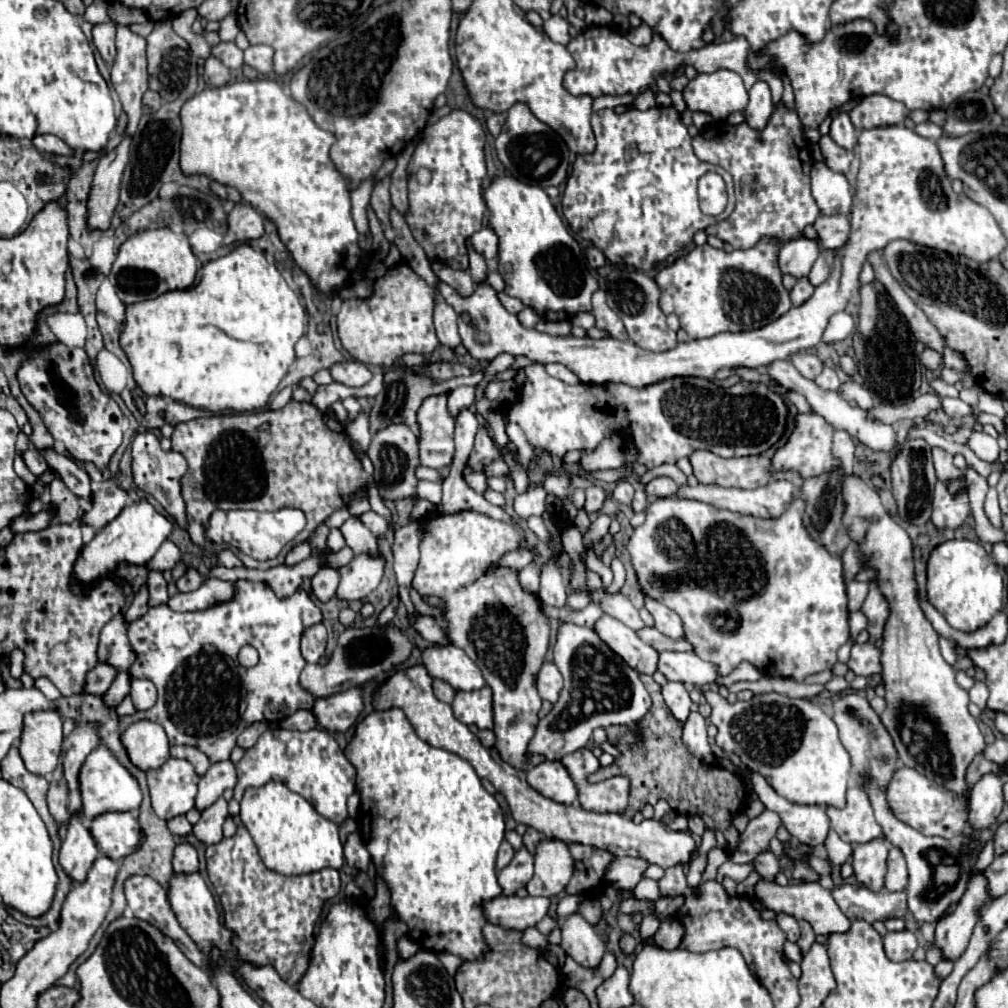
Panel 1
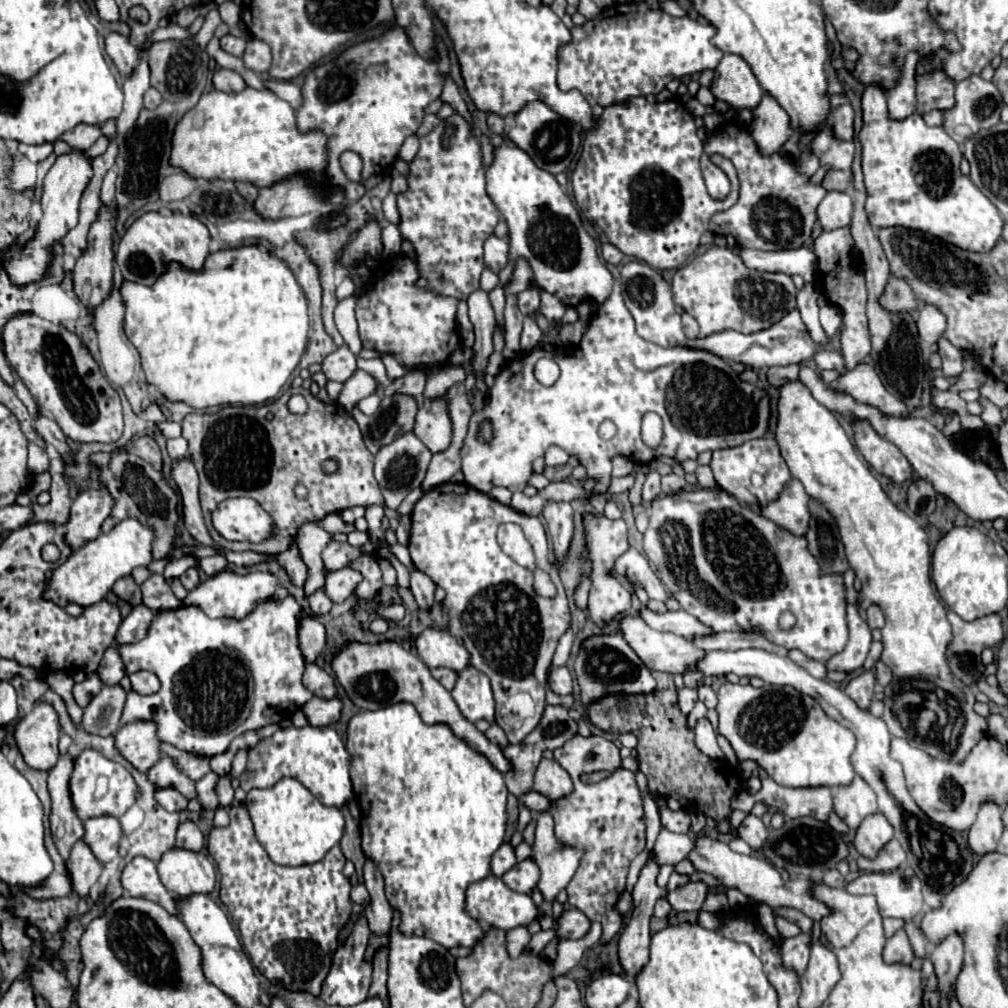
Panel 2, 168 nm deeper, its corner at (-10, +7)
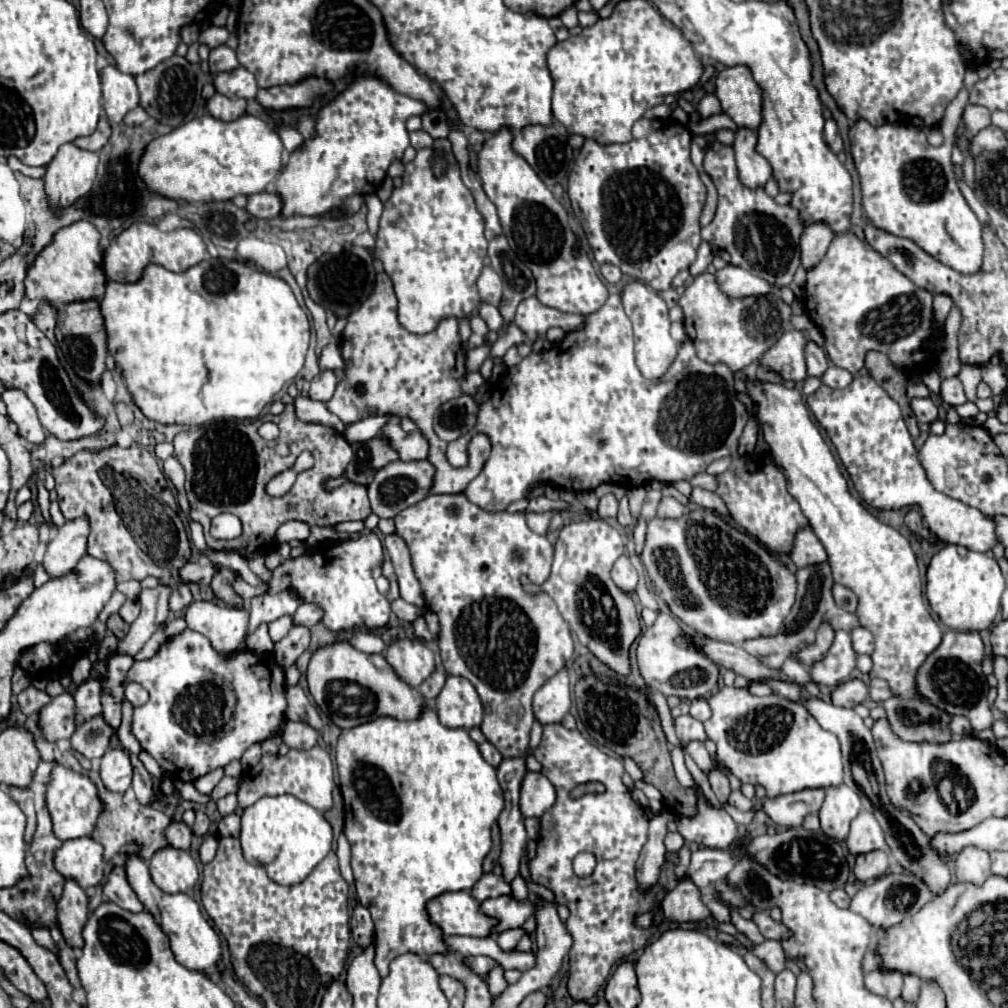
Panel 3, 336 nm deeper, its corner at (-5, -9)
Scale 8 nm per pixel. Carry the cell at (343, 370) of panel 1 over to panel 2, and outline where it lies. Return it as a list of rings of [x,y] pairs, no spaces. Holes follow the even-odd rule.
[[[343,344],[341,348],[337,348],[335,352],[331,352],[325,360],[323,360],[323,374],[327,376],[327,380],[335,380],[335,382],[345,382],[355,370],[355,354]]]

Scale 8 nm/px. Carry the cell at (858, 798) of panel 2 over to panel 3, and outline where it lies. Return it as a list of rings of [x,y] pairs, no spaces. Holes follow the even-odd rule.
[[[840,784],[838,788],[826,788],[826,798],[820,808],[822,830],[826,832],[826,836],[838,842],[846,840],[850,824],[860,810],[862,810],[860,796],[846,784]]]

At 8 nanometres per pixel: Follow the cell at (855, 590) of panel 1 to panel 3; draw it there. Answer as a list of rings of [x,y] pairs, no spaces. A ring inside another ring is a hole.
[[[838,630],[828,656],[822,662],[814,664],[814,668],[810,672],[812,680],[816,684],[824,684],[824,686],[838,686],[838,684],[850,680],[850,674],[856,668],[856,656],[858,654],[852,648],[850,632]]]

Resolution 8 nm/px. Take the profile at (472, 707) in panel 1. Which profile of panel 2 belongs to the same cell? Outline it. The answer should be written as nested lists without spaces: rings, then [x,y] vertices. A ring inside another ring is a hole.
[[[467,666],[457,674],[457,684],[451,690],[451,696],[459,712],[469,720],[489,720],[493,722],[495,702],[487,676],[473,666]]]

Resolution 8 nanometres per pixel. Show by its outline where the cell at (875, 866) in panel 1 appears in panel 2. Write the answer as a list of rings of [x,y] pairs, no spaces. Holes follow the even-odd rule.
[[[875,812],[861,822],[853,844],[859,854],[875,856],[875,852],[879,852],[879,848],[883,848],[883,844],[887,844],[887,840],[891,838],[893,838],[891,824],[881,812]]]

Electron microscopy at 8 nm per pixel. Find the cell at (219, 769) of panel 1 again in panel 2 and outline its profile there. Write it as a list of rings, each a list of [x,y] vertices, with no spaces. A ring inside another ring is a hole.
[[[209,772],[207,776],[203,776],[197,784],[195,784],[195,790],[197,790],[197,800],[201,804],[203,810],[217,810],[219,808],[219,802],[217,802],[217,794],[215,794],[215,784],[217,784],[217,774]]]

